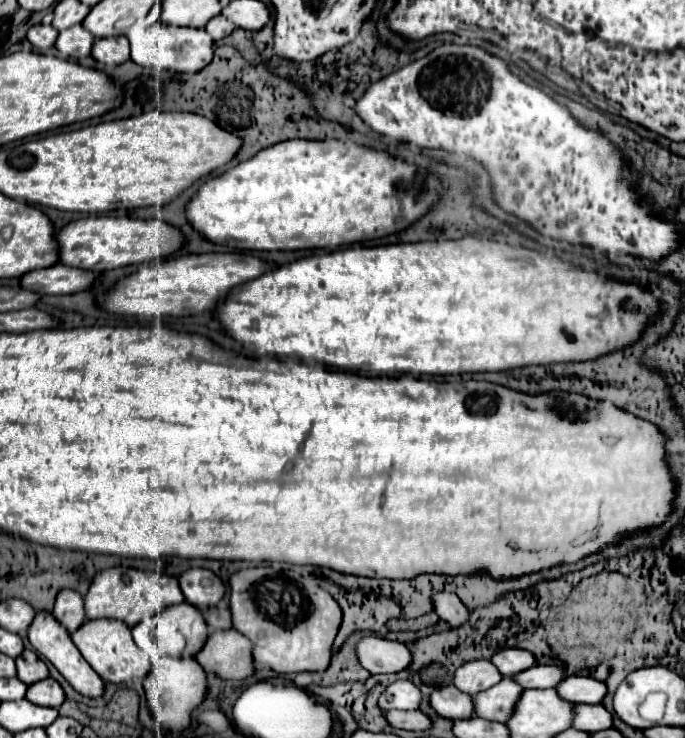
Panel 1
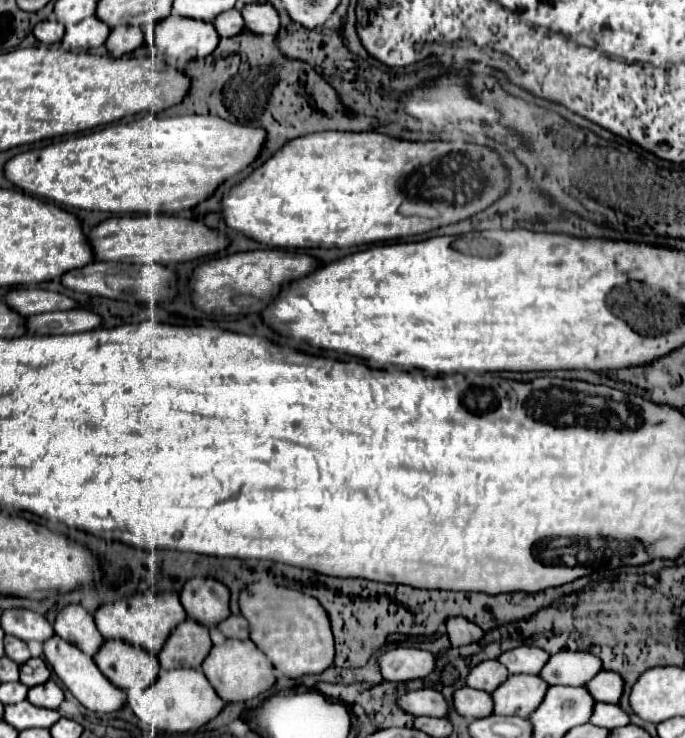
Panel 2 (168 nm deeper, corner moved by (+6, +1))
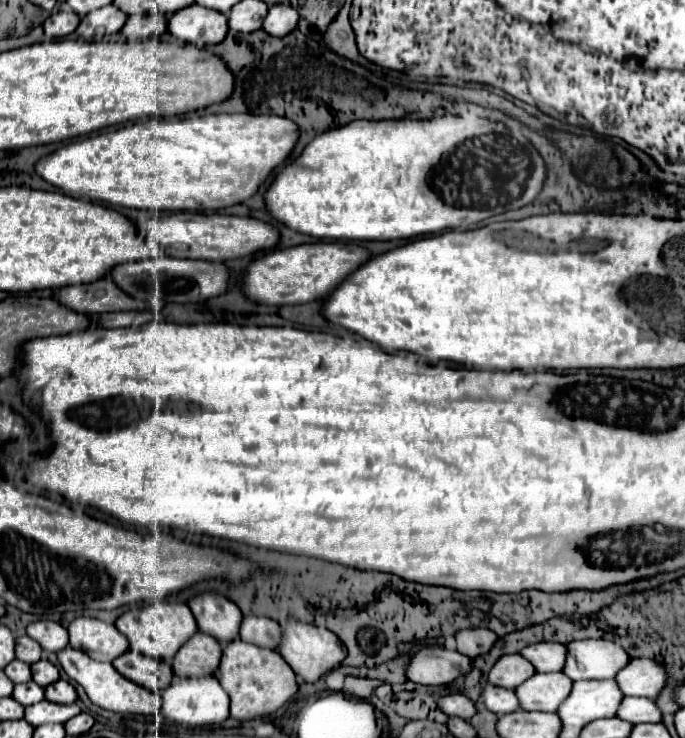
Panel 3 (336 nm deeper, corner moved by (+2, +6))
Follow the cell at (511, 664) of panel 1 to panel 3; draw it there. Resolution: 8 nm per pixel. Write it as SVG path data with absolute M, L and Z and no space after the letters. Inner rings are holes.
M535 643L525 647L521 655L527 657L539 673L555 673L565 667L567 647L561 643Z

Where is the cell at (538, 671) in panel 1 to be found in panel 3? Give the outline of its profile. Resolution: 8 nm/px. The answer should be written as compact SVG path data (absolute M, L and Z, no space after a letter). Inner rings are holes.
M605 639L571 641L567 645L565 675L573 681L581 679L615 679L615 675L629 663L629 655L621 645Z

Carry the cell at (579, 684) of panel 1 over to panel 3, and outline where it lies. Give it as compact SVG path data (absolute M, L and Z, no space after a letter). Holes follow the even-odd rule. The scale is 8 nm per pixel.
M631 659L629 665L617 673L617 683L625 695L657 699L667 685L667 671L657 661Z

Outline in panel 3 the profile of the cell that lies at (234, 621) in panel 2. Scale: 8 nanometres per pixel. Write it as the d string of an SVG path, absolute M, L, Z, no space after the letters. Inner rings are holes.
M249 615L241 623L241 639L253 645L259 645L263 649L277 651L283 637L283 629L277 621L267 617L255 617Z

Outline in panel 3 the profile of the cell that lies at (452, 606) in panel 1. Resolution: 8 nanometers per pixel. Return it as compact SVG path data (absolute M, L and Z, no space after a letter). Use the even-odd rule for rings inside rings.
M471 629L457 633L457 651L467 657L479 657L491 651L499 637L489 629Z

